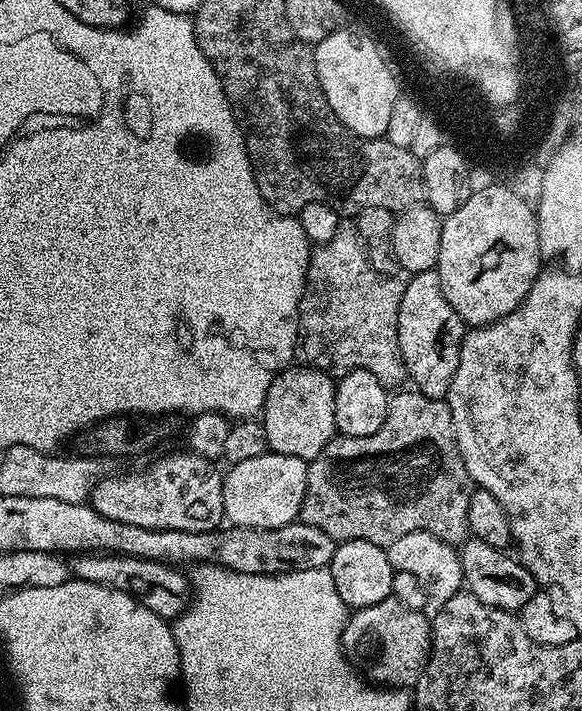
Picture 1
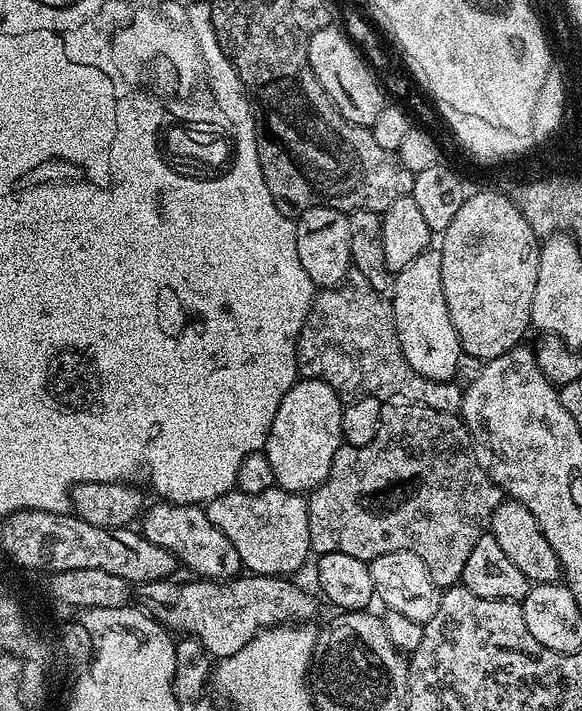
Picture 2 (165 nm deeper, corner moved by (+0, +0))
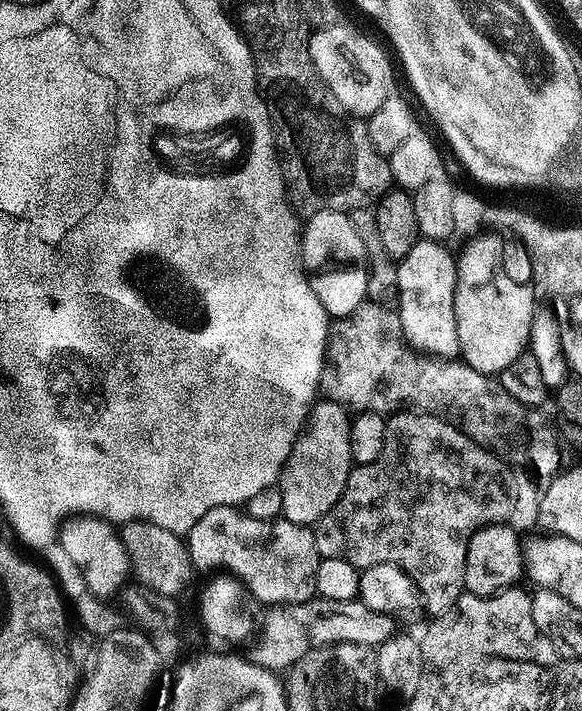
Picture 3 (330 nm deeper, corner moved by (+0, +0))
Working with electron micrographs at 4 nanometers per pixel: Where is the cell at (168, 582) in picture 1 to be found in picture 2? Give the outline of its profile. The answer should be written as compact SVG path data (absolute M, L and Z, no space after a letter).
M241 574L230 580L188 578L184 585L175 579L151 580L135 585L143 611L155 616L165 628L176 634L187 634L200 641L212 658L238 654L263 628L299 621L316 612L316 600L304 588L291 584L283 576Z

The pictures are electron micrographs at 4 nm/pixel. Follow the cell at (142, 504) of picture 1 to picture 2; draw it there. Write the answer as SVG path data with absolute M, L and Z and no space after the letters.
M156 502L149 512L148 510L149 508L142 516L142 534L150 542L175 554L177 561L192 571L189 573L205 580L230 580L241 575L242 565L238 550L234 550L234 542L230 542L226 534L216 529L203 507L195 504Z

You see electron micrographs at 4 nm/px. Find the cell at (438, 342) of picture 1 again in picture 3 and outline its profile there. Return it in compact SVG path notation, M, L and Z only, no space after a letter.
M419 237L408 254L397 263L398 311L404 336L417 352L426 356L456 358L460 355L458 322L454 314L458 262L447 248L441 241Z

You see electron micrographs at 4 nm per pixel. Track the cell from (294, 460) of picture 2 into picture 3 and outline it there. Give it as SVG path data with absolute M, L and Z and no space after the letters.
M327 398L313 404L304 430L280 471L278 487L282 494L283 519L315 526L338 502L354 467L350 454L351 425L350 413L341 404Z

